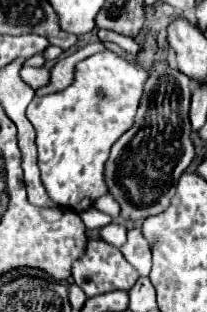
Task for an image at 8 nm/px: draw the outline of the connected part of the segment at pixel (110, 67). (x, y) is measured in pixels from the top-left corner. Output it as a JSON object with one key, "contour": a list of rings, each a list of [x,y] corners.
{"contour":[[[101,51],[75,65],[73,83],[67,89],[45,97],[35,97],[29,103],[27,119],[31,121],[37,133],[41,179],[53,201],[71,211],[85,211],[93,205],[93,201],[107,193],[105,163],[109,159],[109,151],[113,143],[131,129],[139,101],[143,97],[143,85],[147,77],[147,69],[135,69],[129,61],[117,57],[113,51]]]}

